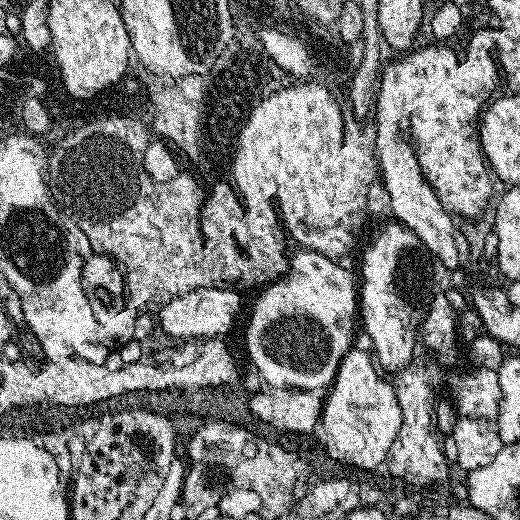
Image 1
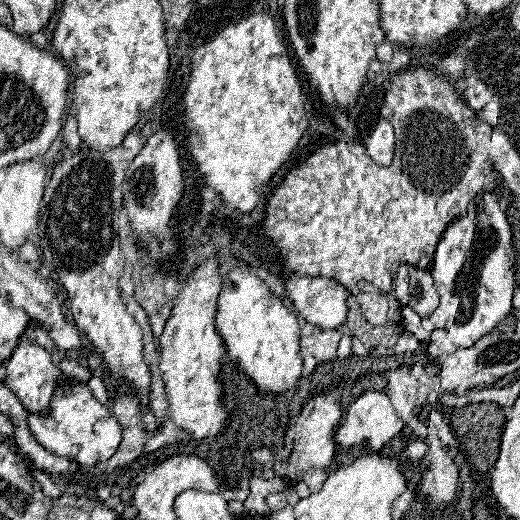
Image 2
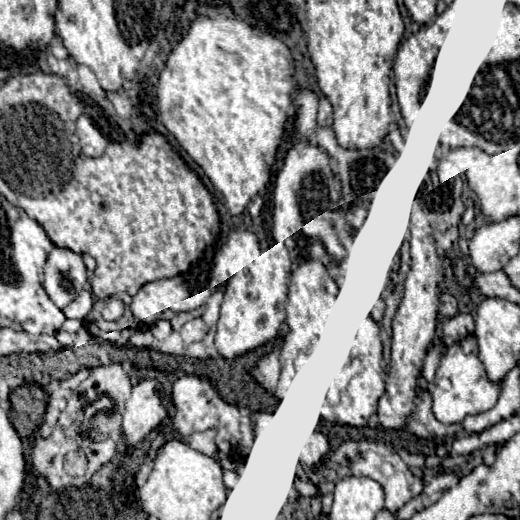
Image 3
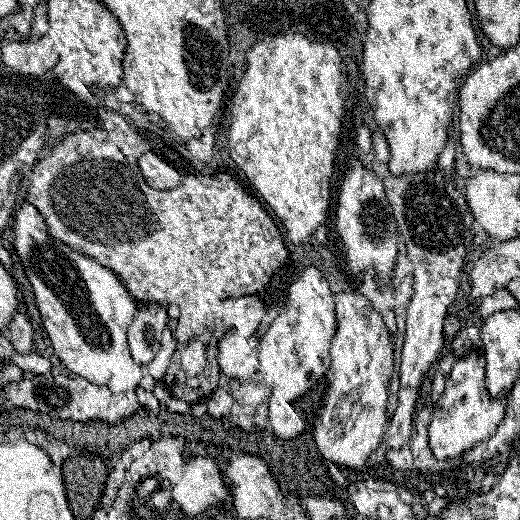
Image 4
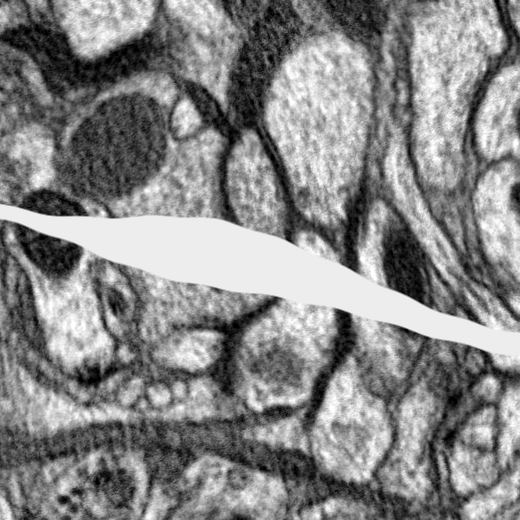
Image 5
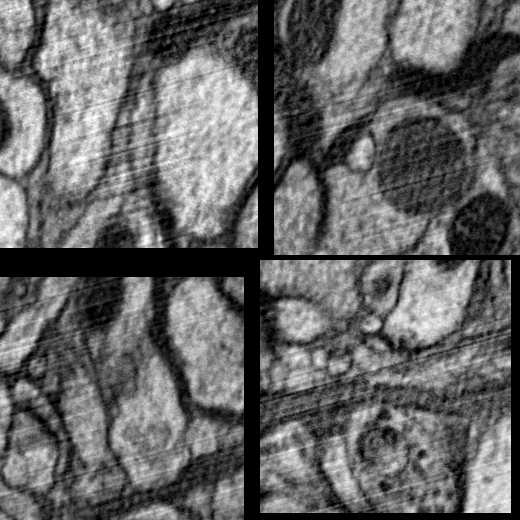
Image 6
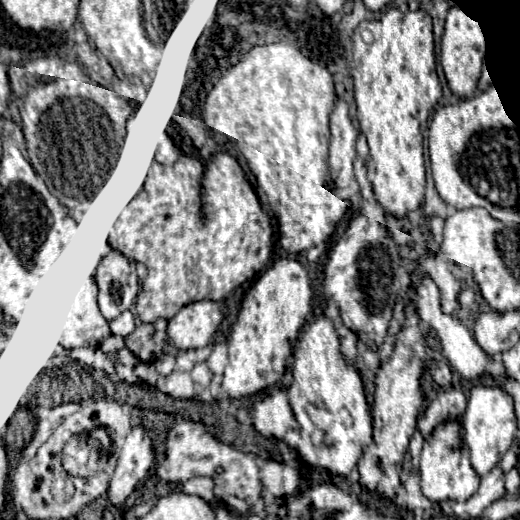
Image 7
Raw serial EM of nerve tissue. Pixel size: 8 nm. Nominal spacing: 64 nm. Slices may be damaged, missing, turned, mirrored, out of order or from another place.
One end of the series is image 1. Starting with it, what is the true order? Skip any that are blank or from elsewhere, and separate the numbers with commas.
1, 5, 6, 7, 3, 4, 2

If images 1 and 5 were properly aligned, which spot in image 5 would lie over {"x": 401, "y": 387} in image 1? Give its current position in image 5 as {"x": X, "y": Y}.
{"x": 393, "y": 412}

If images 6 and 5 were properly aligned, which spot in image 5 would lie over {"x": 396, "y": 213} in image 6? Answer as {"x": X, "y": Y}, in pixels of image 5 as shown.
{"x": 142, "y": 192}

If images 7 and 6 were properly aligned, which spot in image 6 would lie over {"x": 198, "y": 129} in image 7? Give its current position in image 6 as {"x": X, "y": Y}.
{"x": 325, "y": 135}

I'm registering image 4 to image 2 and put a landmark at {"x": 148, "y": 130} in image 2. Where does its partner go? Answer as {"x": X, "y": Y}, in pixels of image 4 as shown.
{"x": 370, "y": 147}

